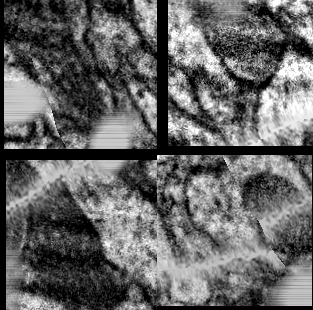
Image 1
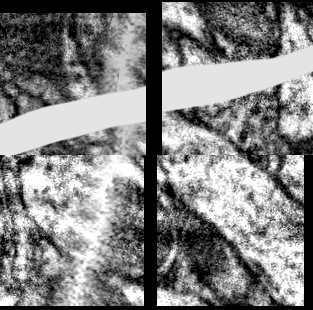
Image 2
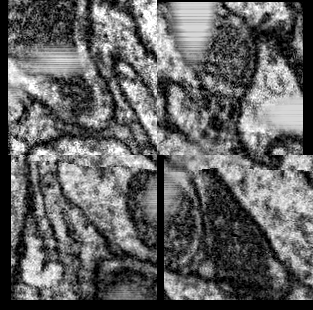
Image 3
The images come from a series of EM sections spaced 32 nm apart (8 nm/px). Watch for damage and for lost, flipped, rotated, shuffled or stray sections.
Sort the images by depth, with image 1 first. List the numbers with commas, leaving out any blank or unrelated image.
1, 3, 2

